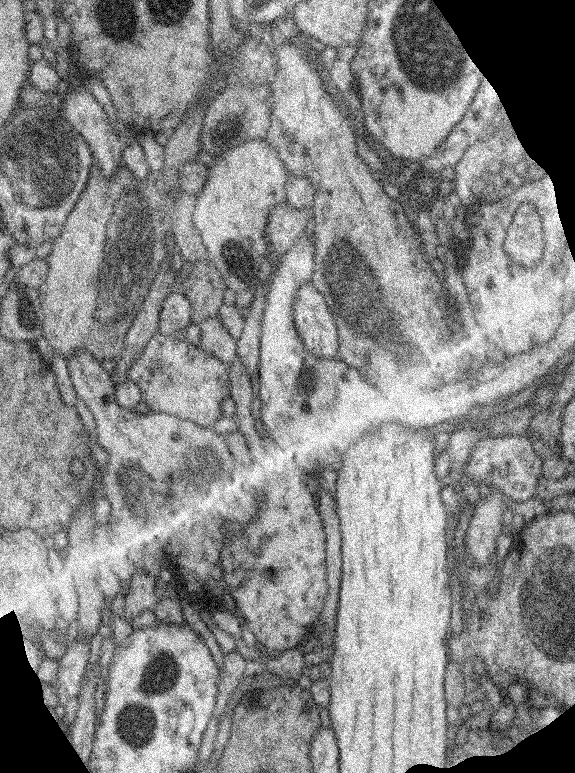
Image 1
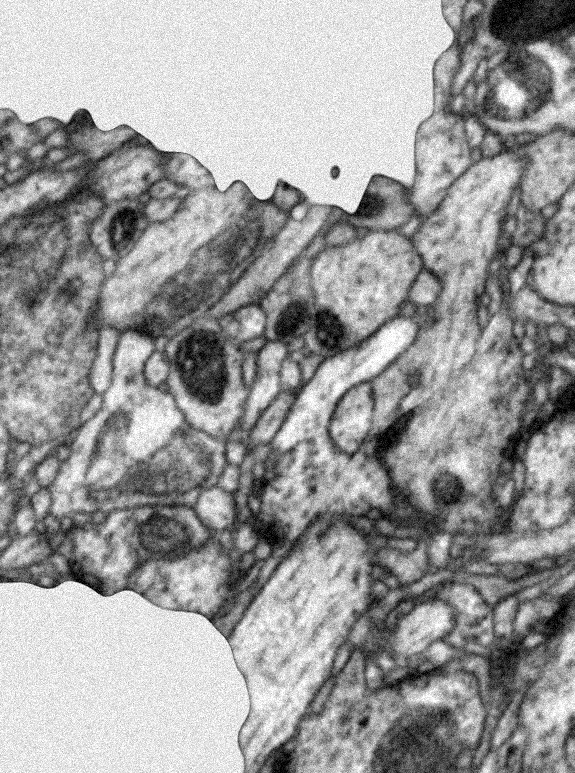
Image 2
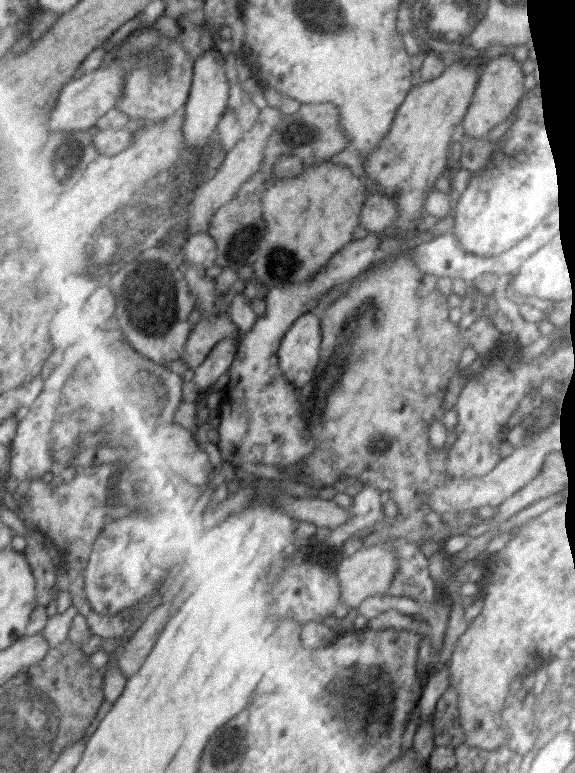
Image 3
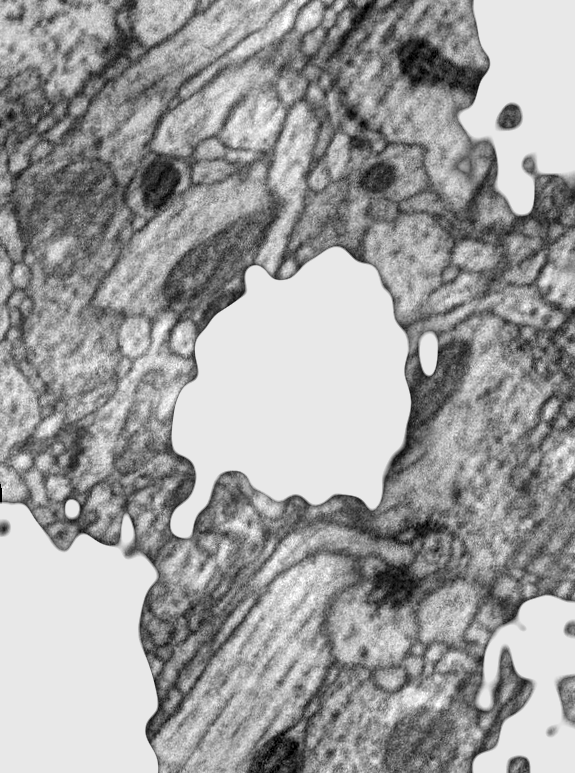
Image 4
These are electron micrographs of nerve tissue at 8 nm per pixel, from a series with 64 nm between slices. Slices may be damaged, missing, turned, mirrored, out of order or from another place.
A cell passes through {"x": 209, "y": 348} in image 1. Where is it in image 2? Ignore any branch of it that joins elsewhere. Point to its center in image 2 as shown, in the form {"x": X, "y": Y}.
{"x": 267, "y": 388}

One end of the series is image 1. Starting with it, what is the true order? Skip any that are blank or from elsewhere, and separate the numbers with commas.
1, 2, 3, 4

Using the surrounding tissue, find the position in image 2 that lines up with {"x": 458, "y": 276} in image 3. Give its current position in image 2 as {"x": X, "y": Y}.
{"x": 533, "y": 327}

